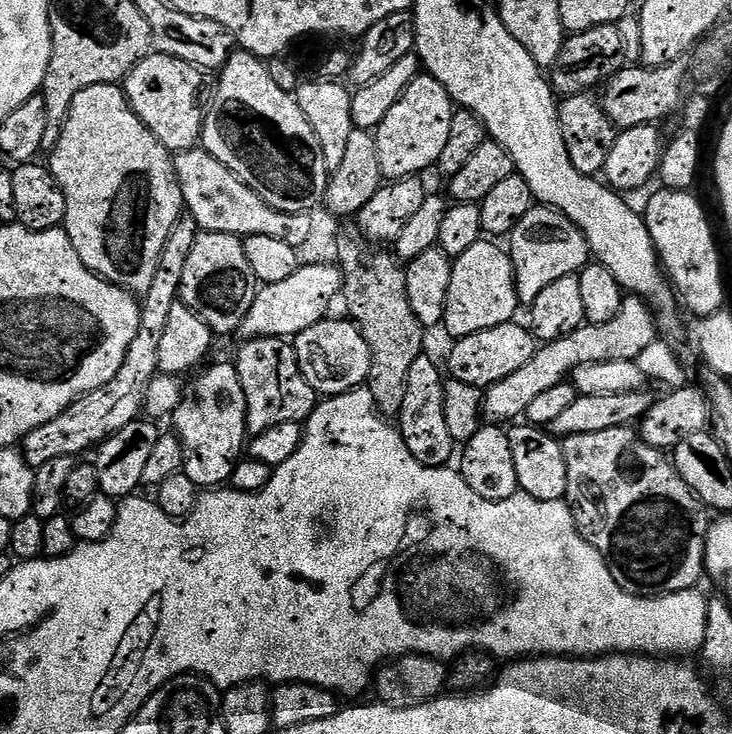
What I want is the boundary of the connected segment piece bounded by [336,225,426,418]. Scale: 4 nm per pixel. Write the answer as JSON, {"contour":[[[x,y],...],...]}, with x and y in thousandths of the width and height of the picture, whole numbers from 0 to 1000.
{"contour":[[[485,308],[473,309],[463,319],[459,327],[460,361],[469,372],[469,390],[466,392],[466,407],[473,409],[474,429],[486,441],[492,454],[500,460],[507,474],[507,501],[500,519],[500,527],[507,531],[507,541],[511,542],[515,560],[527,569],[542,568],[549,556],[551,544],[555,542],[555,512],[560,500],[574,484],[578,484],[579,458],[582,450],[566,431],[560,418],[559,402],[555,398],[553,364],[540,347],[522,338],[510,338],[507,331],[492,320],[490,312]]]}

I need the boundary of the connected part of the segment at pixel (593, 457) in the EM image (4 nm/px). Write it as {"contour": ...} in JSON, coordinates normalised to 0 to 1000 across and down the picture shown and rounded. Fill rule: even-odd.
{"contour":[[[862,582],[840,583],[839,586],[817,586],[817,591],[784,591],[769,595],[770,623],[773,624],[773,651],[776,653],[776,673],[773,685],[781,693],[781,704],[787,719],[822,755],[822,760],[831,768],[831,774],[839,782],[839,793],[855,804],[855,809],[867,812],[908,812],[921,809],[926,804],[943,804],[952,800],[963,789],[962,777],[962,734],[967,726],[970,713],[969,699],[951,674],[937,662],[937,657],[926,646],[926,640],[918,634],[917,625],[903,612],[888,608],[883,601],[874,598],[873,587]]]}

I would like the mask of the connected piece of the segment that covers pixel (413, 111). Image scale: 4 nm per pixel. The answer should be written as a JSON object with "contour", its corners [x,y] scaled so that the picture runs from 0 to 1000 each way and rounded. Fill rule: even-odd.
{"contour":[[[575,101],[567,104],[555,117],[552,131],[538,144],[533,144],[533,155],[522,161],[522,166],[511,177],[516,187],[516,226],[519,238],[526,247],[548,245],[556,240],[574,240],[583,229],[589,230],[598,221],[598,215],[615,193],[615,166],[620,151],[620,138],[612,131],[612,124],[592,104]]]}

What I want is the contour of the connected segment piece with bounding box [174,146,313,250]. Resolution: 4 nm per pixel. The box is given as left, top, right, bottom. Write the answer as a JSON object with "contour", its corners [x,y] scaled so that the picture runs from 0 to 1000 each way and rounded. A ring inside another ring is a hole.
{"contour":[[[269,199],[253,207],[239,208],[240,241],[243,253],[249,259],[249,270],[255,293],[265,297],[275,316],[296,316],[298,319],[320,319],[325,323],[363,319],[363,324],[385,324],[396,335],[407,341],[414,339],[414,332],[426,322],[426,294],[418,289],[381,289],[374,286],[342,253],[336,253],[318,237],[298,215],[292,215],[277,200]]]}

